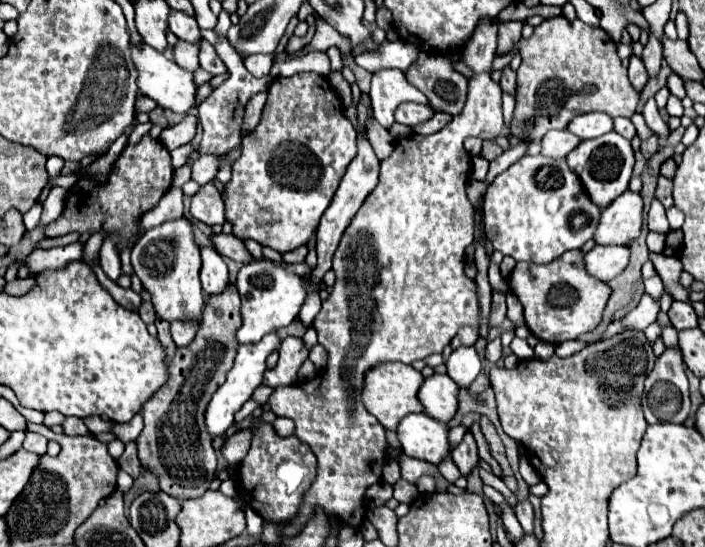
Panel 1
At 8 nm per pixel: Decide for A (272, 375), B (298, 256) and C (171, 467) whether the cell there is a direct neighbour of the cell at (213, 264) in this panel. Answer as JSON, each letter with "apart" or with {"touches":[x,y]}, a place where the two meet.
{"A":"apart","B":"apart","C":{"touches":[219,293]}}

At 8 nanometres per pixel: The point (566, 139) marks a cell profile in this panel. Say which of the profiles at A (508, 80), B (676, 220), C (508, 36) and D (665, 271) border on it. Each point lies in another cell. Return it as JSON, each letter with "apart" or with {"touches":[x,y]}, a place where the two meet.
{"A":"apart","B":"apart","C":"apart","D":"apart"}

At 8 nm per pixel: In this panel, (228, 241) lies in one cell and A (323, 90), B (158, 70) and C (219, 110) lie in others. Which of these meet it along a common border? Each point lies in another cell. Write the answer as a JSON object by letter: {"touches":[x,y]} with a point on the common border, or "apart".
{"A":{"touches":[237,236]},"B":"apart","C":"apart"}

